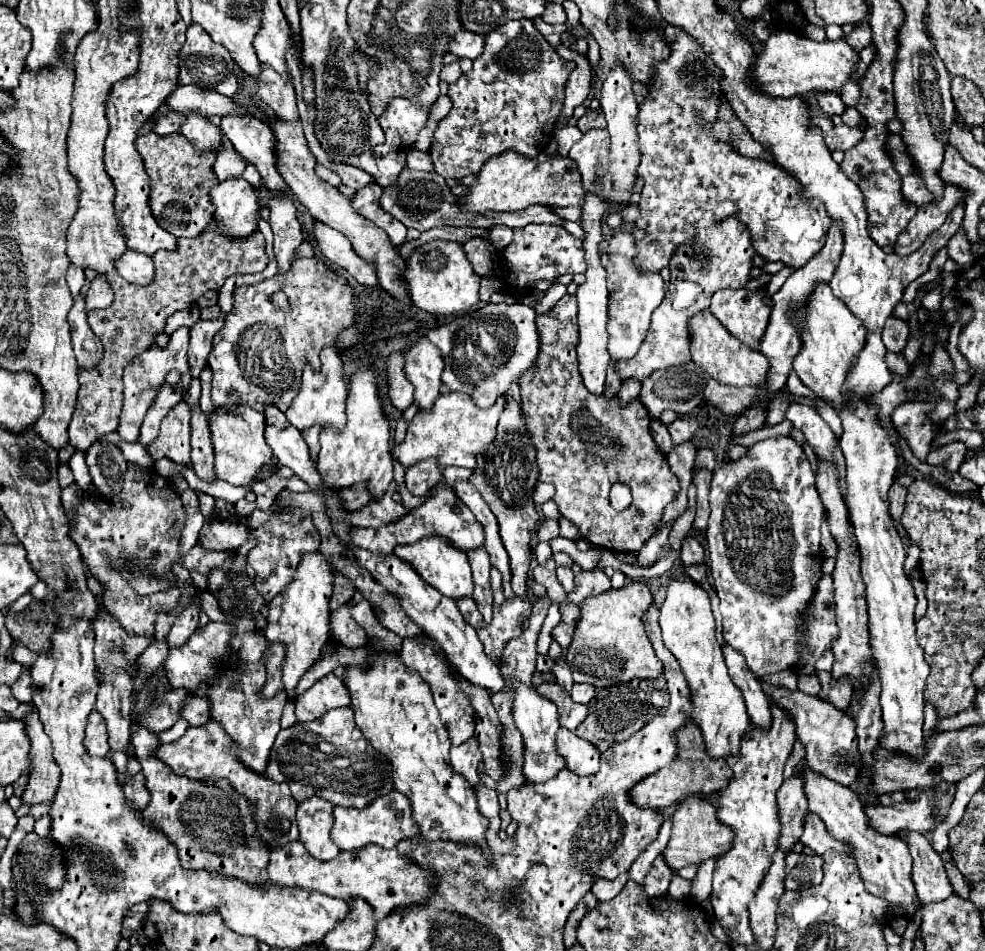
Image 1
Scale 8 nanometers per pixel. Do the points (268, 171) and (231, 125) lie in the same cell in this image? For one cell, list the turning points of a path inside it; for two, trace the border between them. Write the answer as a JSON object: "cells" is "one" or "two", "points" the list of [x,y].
{"cells":"one","points":[[251,149]]}

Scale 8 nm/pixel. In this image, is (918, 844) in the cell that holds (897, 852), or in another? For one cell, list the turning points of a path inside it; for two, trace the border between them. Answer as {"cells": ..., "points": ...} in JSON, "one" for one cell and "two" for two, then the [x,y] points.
{"cells":"two","points":[[897,834],[908,845],[910,854],[912,855],[912,880],[921,906]]}

